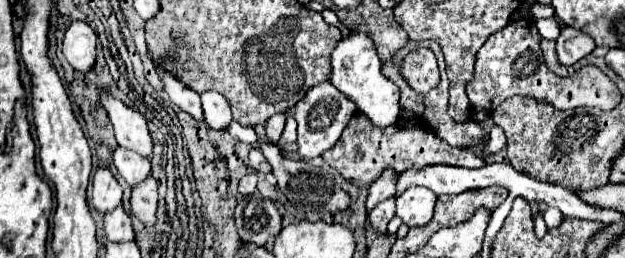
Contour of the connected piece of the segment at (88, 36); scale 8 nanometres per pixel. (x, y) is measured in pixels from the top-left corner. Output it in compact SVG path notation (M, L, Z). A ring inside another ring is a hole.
M73 22L67 26L63 38L63 54L67 62L81 74L87 74L95 66L97 34L87 22Z

